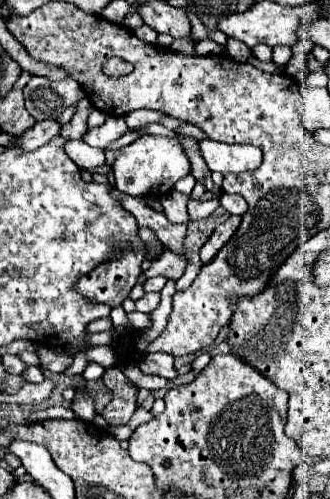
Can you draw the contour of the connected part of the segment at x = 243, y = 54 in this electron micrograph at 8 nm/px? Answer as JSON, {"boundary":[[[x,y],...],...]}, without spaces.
{"boundary":[[[228,38],[228,54],[230,54],[234,60],[238,60],[238,62],[246,62],[252,52],[250,52],[250,48],[248,48],[244,42],[240,42],[240,40],[236,40],[236,38]]]}

